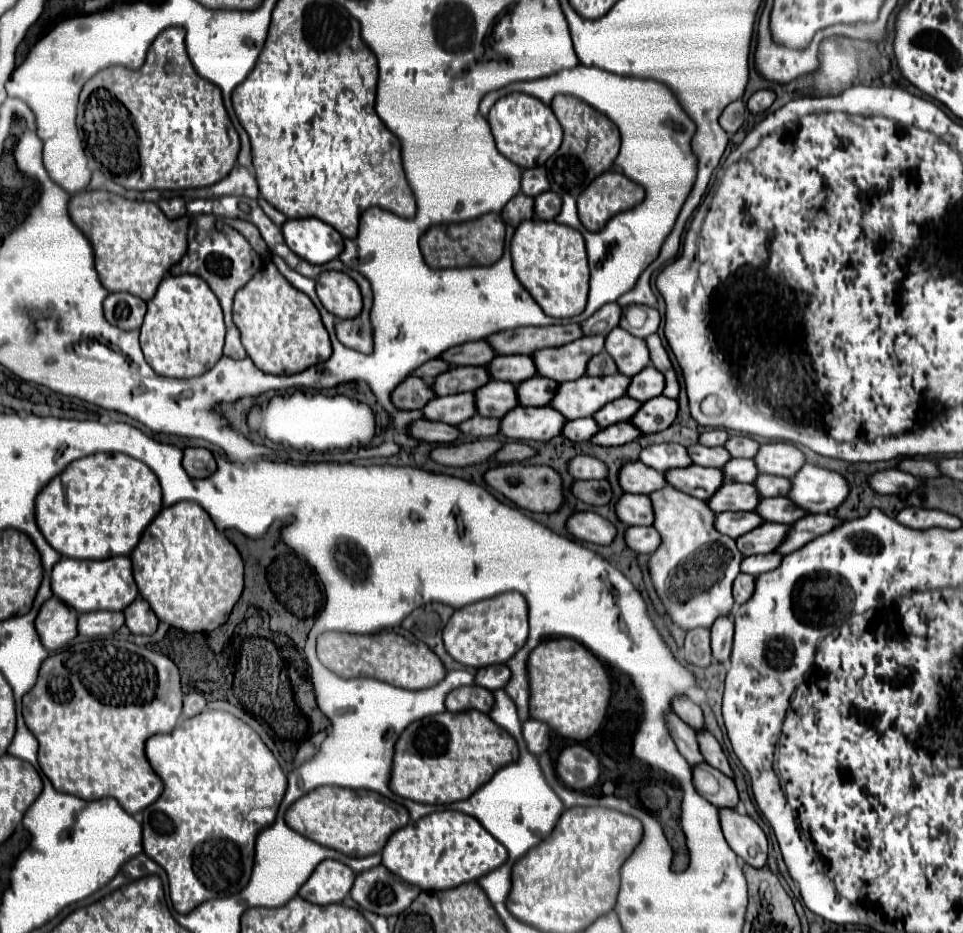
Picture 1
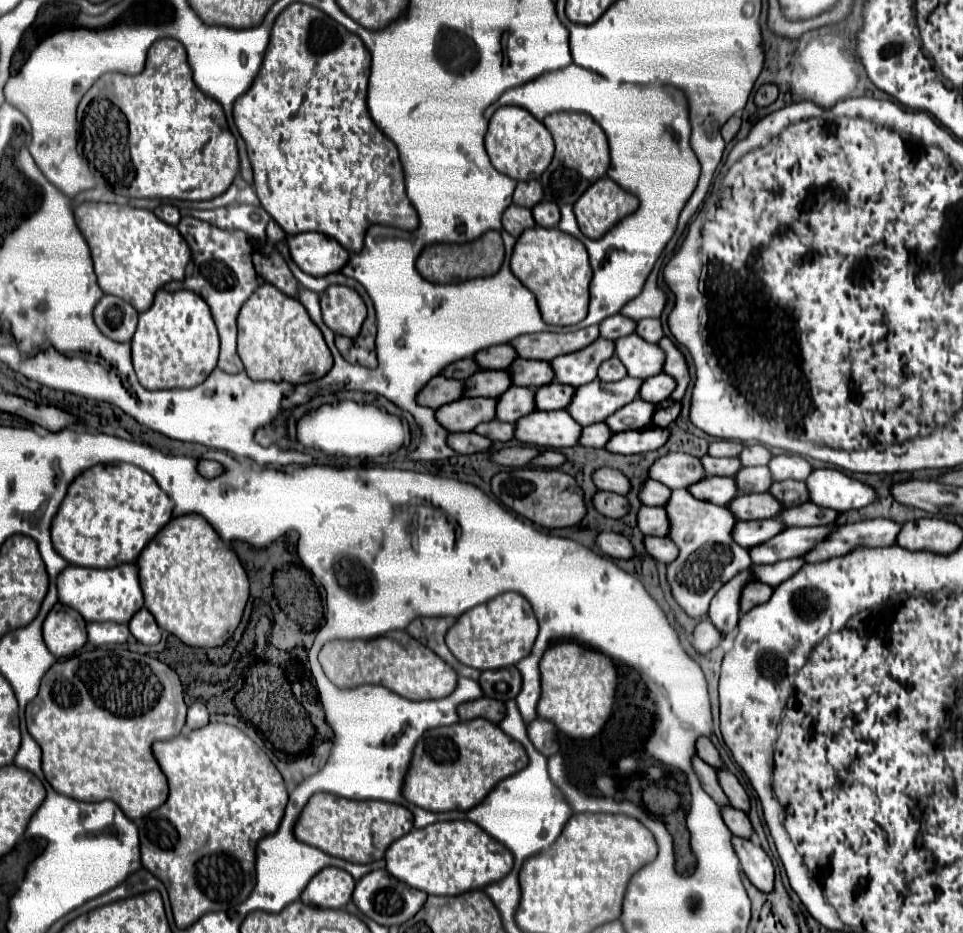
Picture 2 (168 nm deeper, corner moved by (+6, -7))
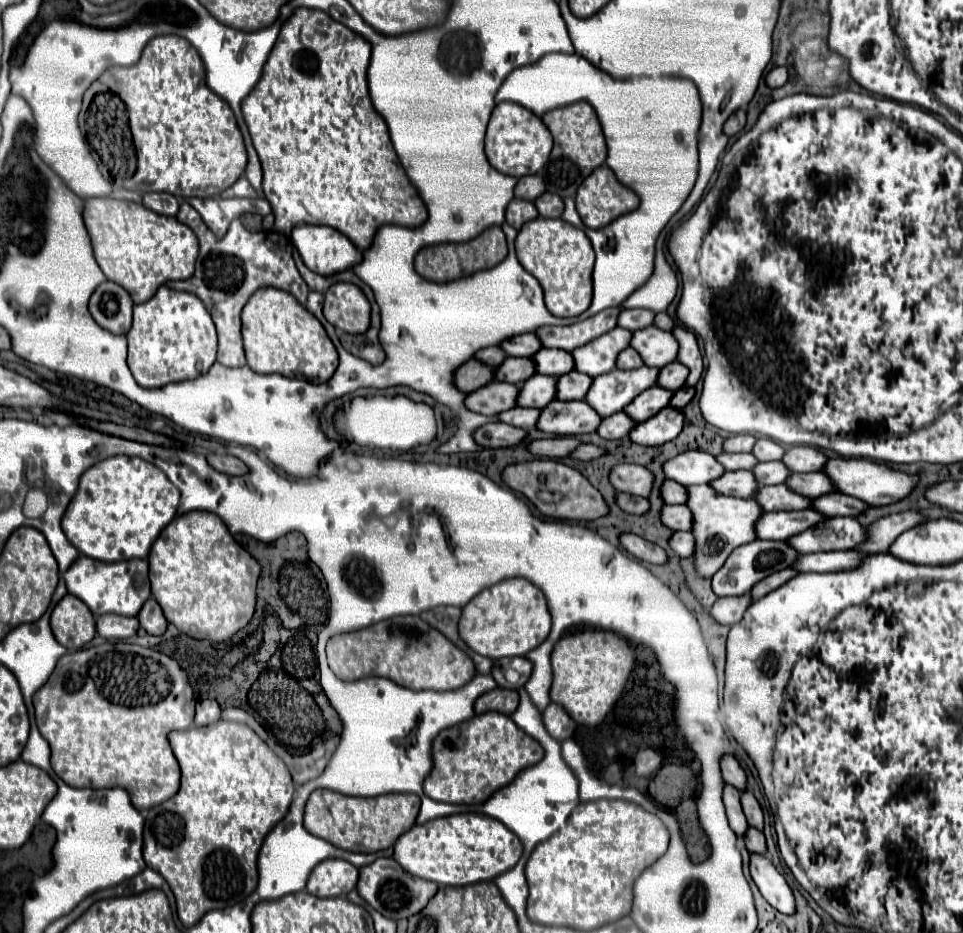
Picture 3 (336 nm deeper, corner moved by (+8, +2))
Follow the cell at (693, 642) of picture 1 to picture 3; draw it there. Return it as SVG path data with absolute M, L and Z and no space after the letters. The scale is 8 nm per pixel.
M741 595L739 599L717 599L709 613L715 623L731 627L737 621L741 621L741 617L749 605L751 605L751 599L747 599L747 595Z

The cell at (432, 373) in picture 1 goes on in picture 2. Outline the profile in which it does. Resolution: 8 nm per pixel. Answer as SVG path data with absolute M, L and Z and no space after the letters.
M465 358L465 360L459 360L455 364L451 364L449 368L443 370L443 376L447 378L455 378L455 380L467 380L469 376L473 376L477 372L477 364L473 364L473 358Z

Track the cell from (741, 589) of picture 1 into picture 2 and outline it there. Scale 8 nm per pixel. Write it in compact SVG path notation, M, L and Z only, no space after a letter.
M749 582L741 594L741 612L747 614L751 608L765 604L773 594L773 586L761 582Z

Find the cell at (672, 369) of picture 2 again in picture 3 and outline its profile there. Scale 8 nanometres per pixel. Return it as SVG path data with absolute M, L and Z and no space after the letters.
M677 325L671 333L673 333L673 337L679 343L677 361L683 363L689 369L689 377L687 377L685 385L687 387L695 387L695 383L699 381L701 371L703 371L703 357L701 357L701 351L697 347L697 339L695 339L695 335L689 329L685 329L681 325Z

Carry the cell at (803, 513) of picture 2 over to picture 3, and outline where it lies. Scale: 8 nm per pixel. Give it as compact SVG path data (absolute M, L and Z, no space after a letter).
M827 493L821 495L819 499L811 501L811 509L827 515L827 517L835 517L835 515L849 515L849 517L857 517L861 511L867 509L867 503L859 501L859 499L851 499L849 495L839 495L835 493Z

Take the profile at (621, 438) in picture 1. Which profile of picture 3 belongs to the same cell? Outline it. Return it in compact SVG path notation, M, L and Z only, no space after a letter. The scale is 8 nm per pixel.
M665 407L651 419L637 423L629 431L629 441L637 445L663 445L679 435L683 429L683 413L673 407Z

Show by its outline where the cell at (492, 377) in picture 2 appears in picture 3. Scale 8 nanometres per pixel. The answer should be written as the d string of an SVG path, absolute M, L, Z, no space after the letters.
M507 357L499 367L495 367L495 379L507 381L507 383L513 383L513 385L521 385L533 373L535 373L535 365L533 365L531 359Z

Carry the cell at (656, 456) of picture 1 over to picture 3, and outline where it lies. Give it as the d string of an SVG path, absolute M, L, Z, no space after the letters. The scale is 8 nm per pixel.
M685 451L663 463L665 477L683 483L685 487L695 483L709 483L721 477L723 471L725 469L715 461L715 457L705 451Z

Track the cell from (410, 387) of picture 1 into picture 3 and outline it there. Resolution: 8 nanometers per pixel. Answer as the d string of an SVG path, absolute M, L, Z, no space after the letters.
M469 359L463 365L459 365L453 373L453 385L463 391L463 393L471 393L475 391L479 385L483 387L485 383L489 383L493 379L493 369L487 365L477 363L477 359Z

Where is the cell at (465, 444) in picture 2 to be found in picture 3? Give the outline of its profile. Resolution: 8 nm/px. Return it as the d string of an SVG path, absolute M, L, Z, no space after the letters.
M489 423L479 427L473 433L473 439L479 447L511 447L515 443L519 443L525 437L523 429L505 425L505 423Z

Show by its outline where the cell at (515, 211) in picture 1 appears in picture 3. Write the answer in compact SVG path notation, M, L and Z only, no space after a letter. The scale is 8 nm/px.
M513 199L509 205L507 205L507 211L505 211L505 219L511 227L515 227L517 231L521 229L523 223L531 221L539 217L535 205L531 201L525 201L525 199Z

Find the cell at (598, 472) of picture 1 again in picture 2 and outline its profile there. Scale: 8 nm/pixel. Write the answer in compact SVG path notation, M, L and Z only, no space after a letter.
M601 468L593 474L593 482L599 490L607 490L607 492L615 492L621 496L627 496L631 490L631 482L629 478L613 468Z

